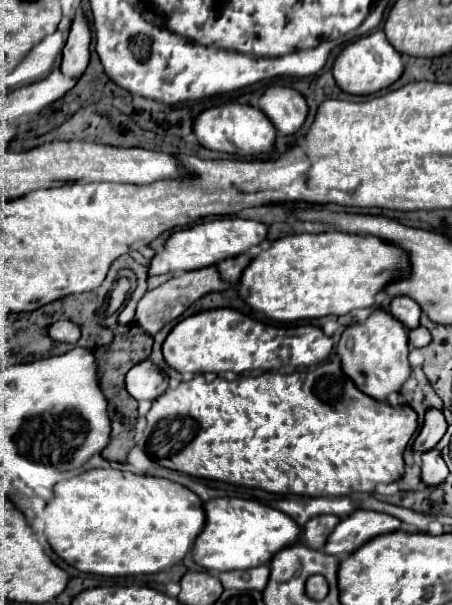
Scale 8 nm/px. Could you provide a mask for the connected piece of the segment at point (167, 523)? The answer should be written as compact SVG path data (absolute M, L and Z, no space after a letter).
M96 468L86 470L70 480L62 480L52 488L52 500L46 504L46 538L52 550L80 572L120 576L120 574L150 574L182 560L196 536L204 528L202 500L182 484L166 478L140 476L132 472Z

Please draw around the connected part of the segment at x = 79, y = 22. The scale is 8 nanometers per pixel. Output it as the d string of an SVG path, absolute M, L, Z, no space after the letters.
M76 14L70 26L70 34L64 46L64 58L60 66L64 68L64 72L68 72L68 76L80 78L84 74L90 60L90 42L92 42L90 22L84 14Z

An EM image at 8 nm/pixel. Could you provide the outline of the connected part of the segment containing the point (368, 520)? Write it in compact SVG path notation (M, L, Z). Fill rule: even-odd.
M354 510L338 522L334 532L326 540L324 552L332 556L346 556L374 536L400 530L400 524L400 520L382 512Z

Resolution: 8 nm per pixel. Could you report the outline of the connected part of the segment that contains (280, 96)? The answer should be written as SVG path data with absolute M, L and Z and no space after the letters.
M272 84L260 96L260 108L270 118L276 130L294 134L306 120L308 106L304 96L284 84Z

